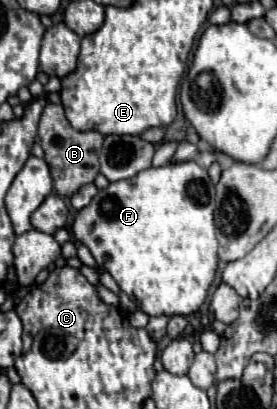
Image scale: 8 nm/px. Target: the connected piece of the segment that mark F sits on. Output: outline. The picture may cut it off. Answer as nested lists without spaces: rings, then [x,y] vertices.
[[[196,162],[148,168],[130,180],[118,180],[106,190],[100,190],[90,206],[76,214],[72,232],[76,240],[90,248],[94,260],[112,274],[120,290],[136,300],[144,314],[190,316],[202,308],[218,268],[214,196],[216,190],[208,172]]]

